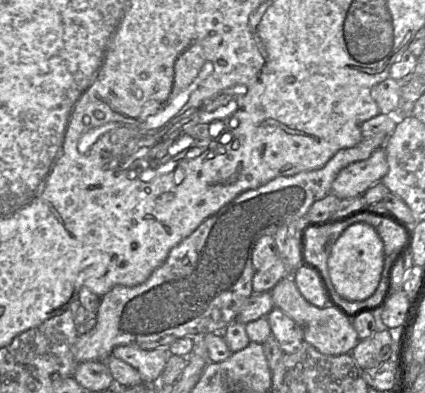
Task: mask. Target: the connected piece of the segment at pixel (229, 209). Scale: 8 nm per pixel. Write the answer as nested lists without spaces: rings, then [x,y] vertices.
[[[376,135],[371,136],[369,138],[363,138],[354,147],[341,149],[338,152],[336,152],[329,159],[329,161],[321,168],[315,170],[302,171],[292,176],[279,176],[270,180],[266,184],[261,185],[258,188],[244,191],[238,196],[236,196],[232,201],[223,206],[217,213],[205,219],[192,234],[190,234],[187,238],[185,238],[179,244],[174,246],[170,250],[166,260],[152,272],[152,274],[145,282],[133,287],[117,285],[114,286],[104,296],[102,296],[100,306],[96,313],[96,326],[87,333],[79,333],[78,338],[75,342],[74,357],[76,361],[78,363],[92,360],[105,361],[110,355],[112,355],[113,349],[120,345],[134,345],[143,349],[168,348],[172,342],[184,336],[202,336],[206,333],[212,332],[222,334],[222,331],[225,329],[225,327],[232,321],[236,320],[236,317],[240,309],[246,303],[248,298],[254,293],[252,290],[252,279],[256,270],[252,263],[252,251],[259,238],[264,235],[274,235],[281,226],[290,223],[293,220],[297,220],[299,218],[306,218],[306,214],[309,211],[312,204],[330,193],[332,183],[338,175],[338,173],[349,164],[356,161],[365,160],[369,158],[375,150],[377,150],[380,147],[384,147],[388,136],[389,135]]]

